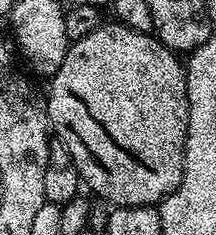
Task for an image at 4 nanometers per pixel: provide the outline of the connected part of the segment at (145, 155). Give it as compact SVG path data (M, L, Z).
M116 21L102 22L95 33L87 33L87 37L74 39L58 71L48 80L49 107L47 103L47 123L55 136L56 142L62 143L75 165L82 184L93 190L98 199L105 199L113 207L148 207L160 204L181 183L183 165L185 164L185 138L189 124L189 102L187 101L187 85L185 84L185 67L170 47L163 46L152 34L144 35L135 29L125 27Z

